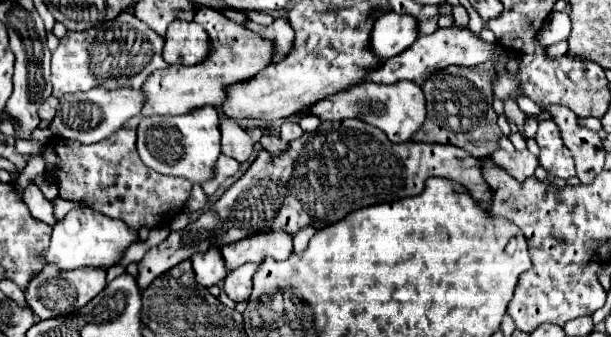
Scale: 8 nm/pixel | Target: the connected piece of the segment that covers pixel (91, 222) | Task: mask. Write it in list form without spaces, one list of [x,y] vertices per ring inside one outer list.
[[[92,208],[72,210],[52,228],[50,248],[44,252],[44,258],[48,264],[56,264],[58,268],[64,270],[74,270],[82,266],[112,268],[122,260],[128,246],[138,240],[140,240],[138,232],[128,228],[122,220],[112,220]]]

